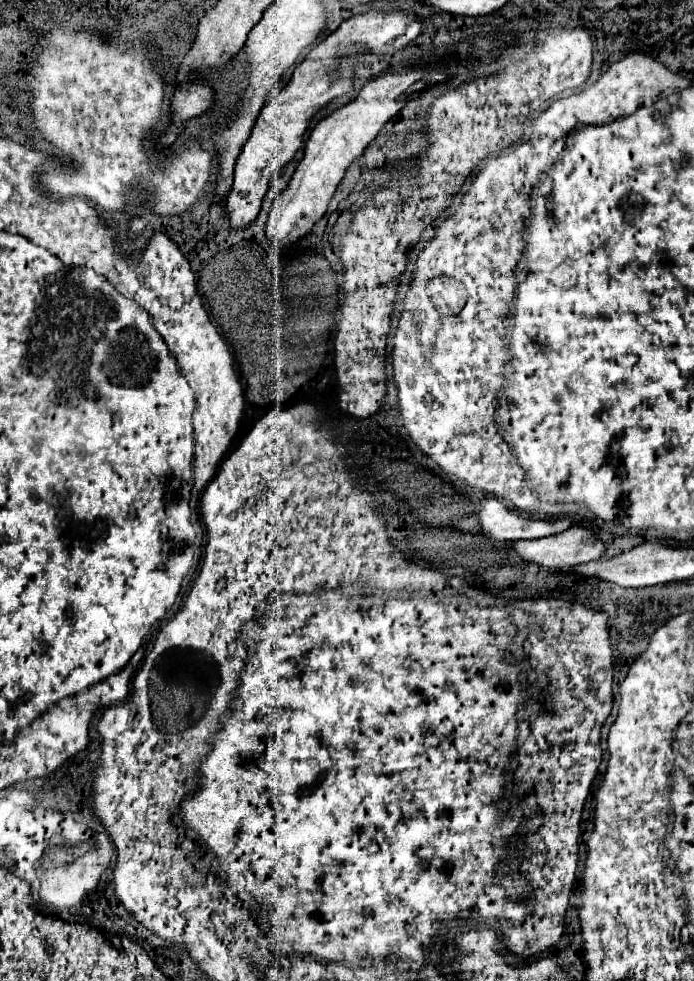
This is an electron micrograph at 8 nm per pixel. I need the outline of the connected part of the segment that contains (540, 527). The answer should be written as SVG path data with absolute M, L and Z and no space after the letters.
M497 499L481 501L481 511L477 513L481 531L487 537L497 541L519 541L519 539L537 539L565 531L571 523L563 521L531 521L527 517L515 515Z

